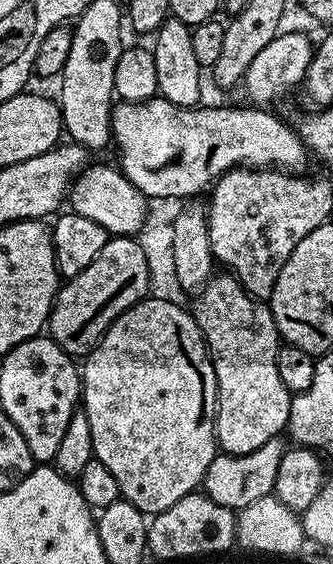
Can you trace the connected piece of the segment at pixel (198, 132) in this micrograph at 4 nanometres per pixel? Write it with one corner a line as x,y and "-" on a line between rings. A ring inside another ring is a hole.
158,94
149,100
136,100
134,102
119,102
112,107
111,110
111,139
114,147
119,147
118,167
125,174
125,178
129,178
129,182
133,182
133,186
137,186
137,190
141,190
141,194
156,200
157,198
173,198
174,200
183,202
188,198
195,198
198,192
206,193
208,189
214,185
220,176
224,176
233,168
249,167
249,168
274,168
292,174
299,174
304,171
303,168
309,160
307,147
303,145
303,139
299,137
298,131
294,127
291,128
285,121
279,120
276,124
270,124
267,120
234,120
231,112
227,108
203,108
204,106
196,106
194,108
179,108
173,102
169,102
164,96

